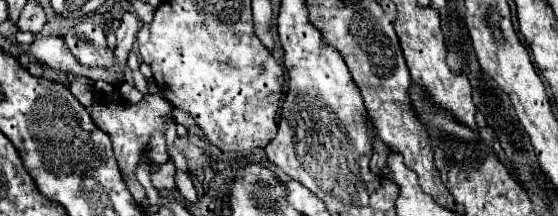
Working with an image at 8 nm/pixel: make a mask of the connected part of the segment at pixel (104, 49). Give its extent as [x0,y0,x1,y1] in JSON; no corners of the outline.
[63,22,113,66]

